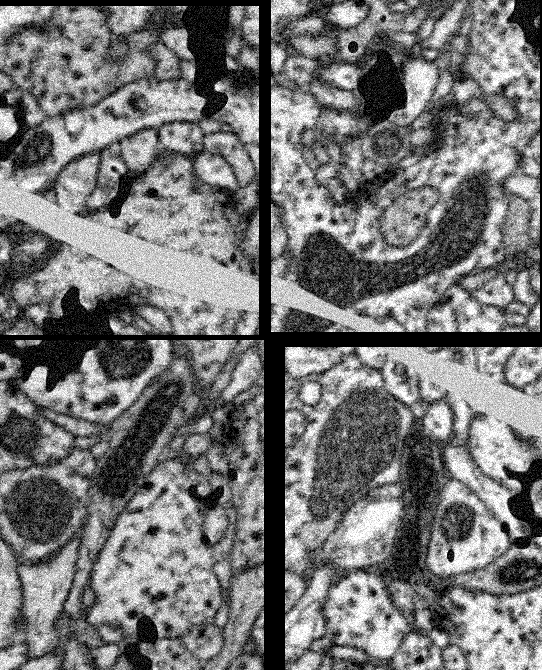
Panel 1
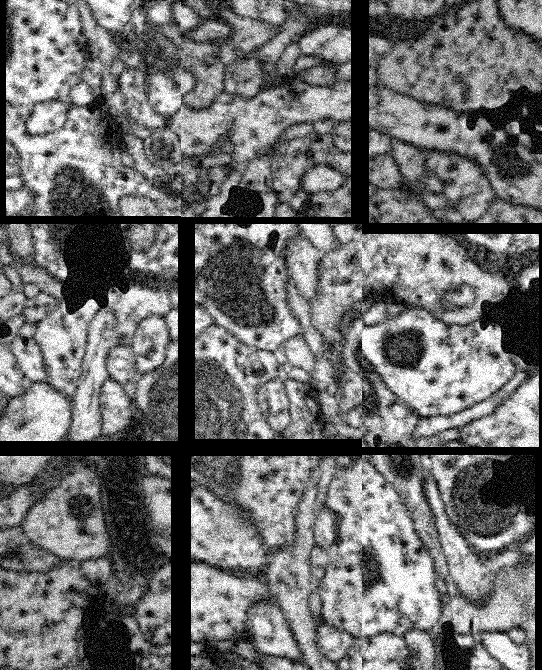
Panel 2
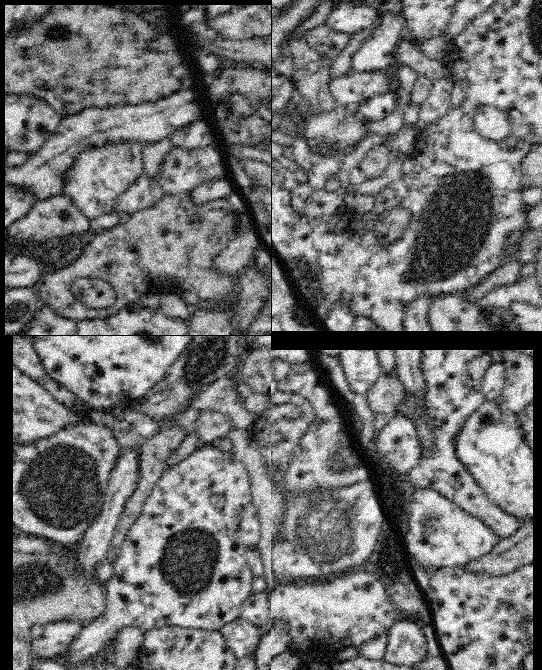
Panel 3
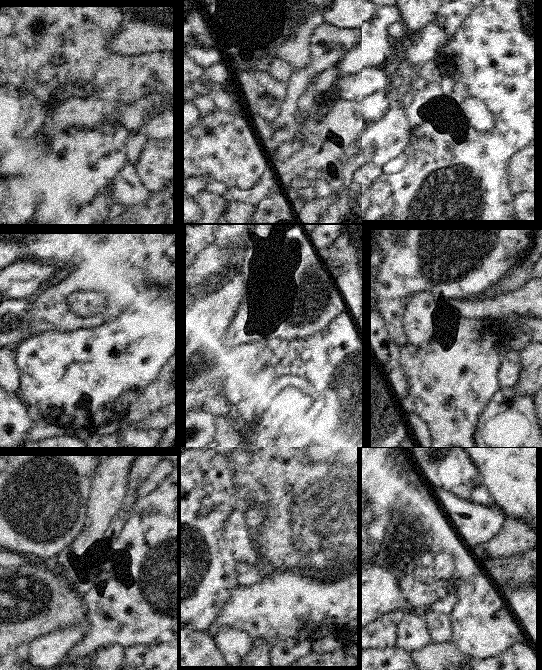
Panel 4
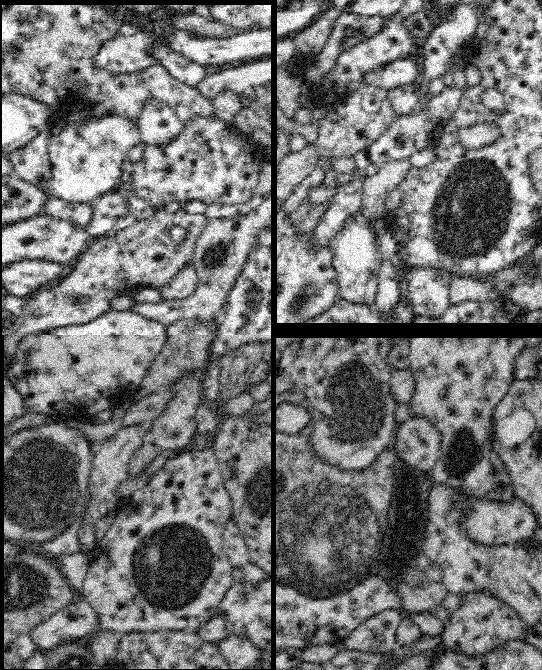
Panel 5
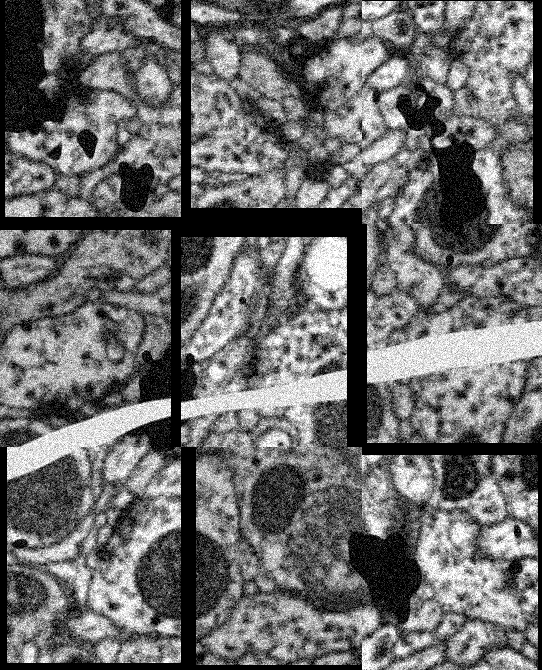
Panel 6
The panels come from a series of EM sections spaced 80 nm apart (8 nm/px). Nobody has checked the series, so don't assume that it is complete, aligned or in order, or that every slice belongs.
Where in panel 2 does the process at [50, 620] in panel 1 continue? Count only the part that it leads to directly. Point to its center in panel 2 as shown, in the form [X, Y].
[472, 578]

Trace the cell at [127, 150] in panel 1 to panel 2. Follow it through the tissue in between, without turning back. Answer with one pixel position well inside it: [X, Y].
[410, 160]

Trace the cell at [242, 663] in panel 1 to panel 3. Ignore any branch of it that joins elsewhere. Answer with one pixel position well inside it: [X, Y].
[274, 669]

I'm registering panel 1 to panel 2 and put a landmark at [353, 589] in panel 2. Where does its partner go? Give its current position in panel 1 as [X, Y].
[187, 592]

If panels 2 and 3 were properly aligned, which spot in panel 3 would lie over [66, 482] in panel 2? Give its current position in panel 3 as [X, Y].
[444, 492]

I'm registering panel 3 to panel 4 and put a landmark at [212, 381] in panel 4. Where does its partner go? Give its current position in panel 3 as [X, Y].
[216, 377]

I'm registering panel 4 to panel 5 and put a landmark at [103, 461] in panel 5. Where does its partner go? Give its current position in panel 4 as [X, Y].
[104, 473]

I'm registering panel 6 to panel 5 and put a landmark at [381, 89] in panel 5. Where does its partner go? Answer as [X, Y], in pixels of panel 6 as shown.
[364, 96]

